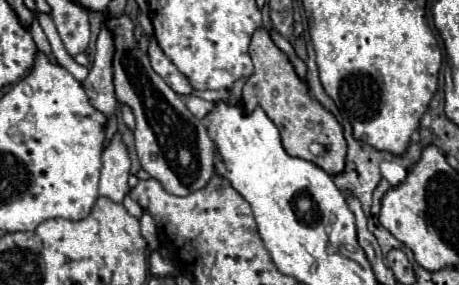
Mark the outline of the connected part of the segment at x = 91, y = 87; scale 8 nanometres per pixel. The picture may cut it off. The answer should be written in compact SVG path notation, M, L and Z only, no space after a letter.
M106 25L100 27L98 43L96 43L96 55L90 69L90 75L82 81L86 95L94 109L106 115L110 119L116 111L116 93L112 83L112 55L114 55L114 39L110 35L110 29Z

